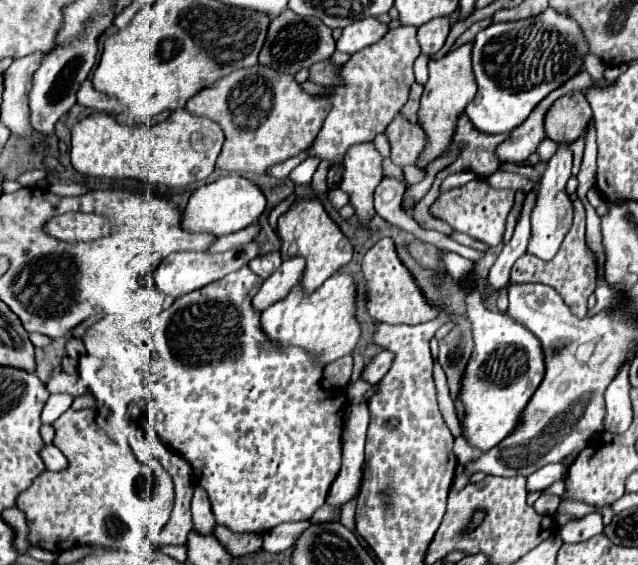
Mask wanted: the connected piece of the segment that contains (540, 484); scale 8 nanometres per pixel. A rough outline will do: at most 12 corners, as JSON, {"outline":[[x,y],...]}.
{"outline":[[545,465],[527,477],[527,491],[541,493],[563,481],[563,465]]}

